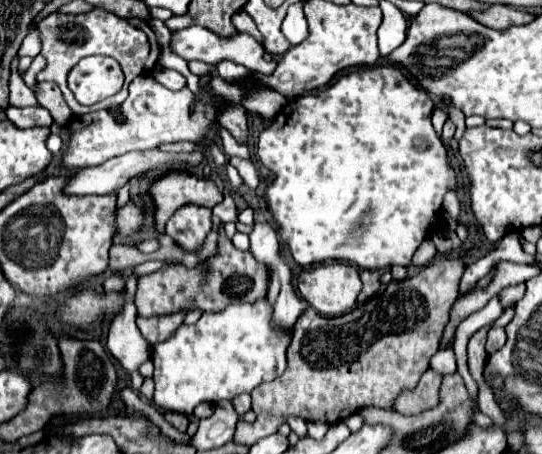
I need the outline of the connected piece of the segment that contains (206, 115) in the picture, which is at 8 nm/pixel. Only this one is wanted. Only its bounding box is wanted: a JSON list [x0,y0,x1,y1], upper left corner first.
[62,74,216,168]

